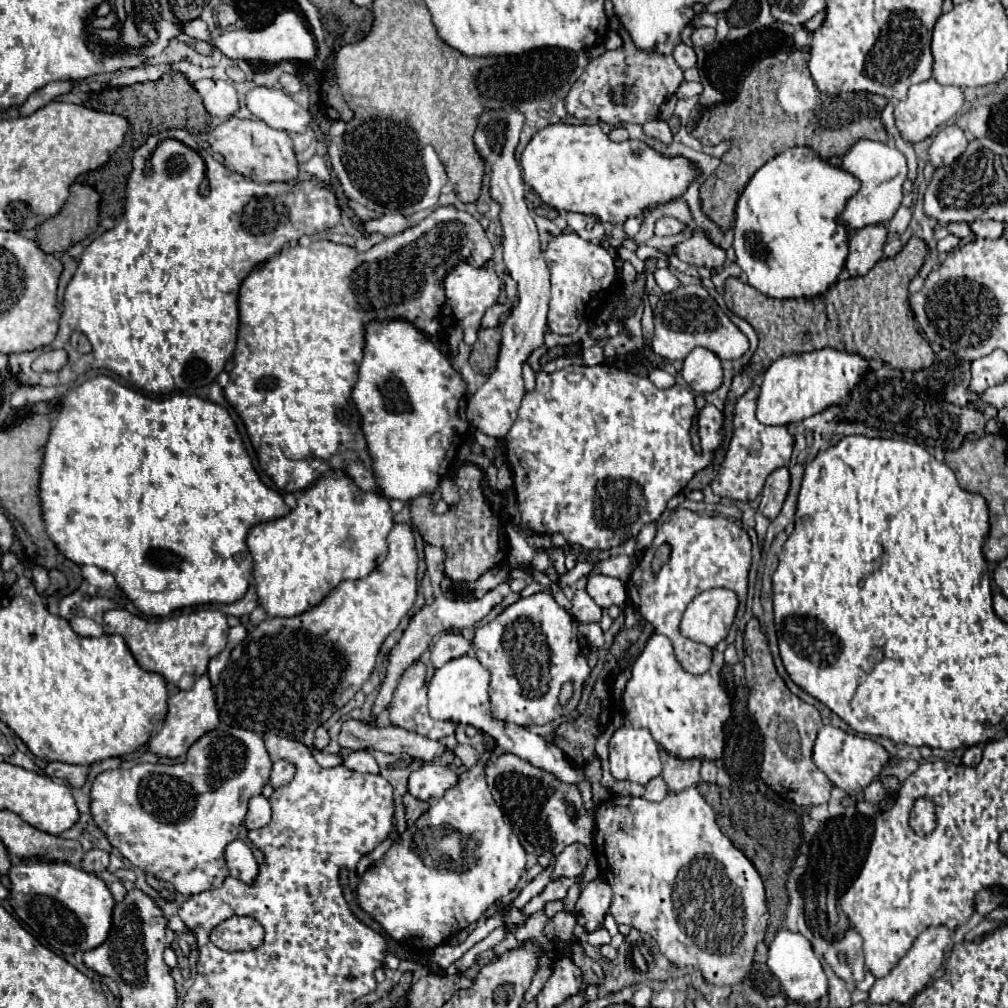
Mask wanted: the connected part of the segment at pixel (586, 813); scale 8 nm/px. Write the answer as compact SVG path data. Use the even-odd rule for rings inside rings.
M499 754L495 760L489 760L485 764L485 776L487 782L493 782L495 800L529 854L559 856L569 844L583 844L591 848L595 820L593 812L583 806L577 784L561 782L551 772L537 768L515 754ZM555 832L559 832L559 838Z

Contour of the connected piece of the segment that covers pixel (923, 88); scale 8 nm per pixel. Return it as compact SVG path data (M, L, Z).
M933 78L923 82L923 84L915 84L909 88L909 96L901 102L895 104L895 126L901 132L903 140L917 144L921 140L925 140L927 136L931 136L937 126L945 124L949 118L953 118L957 114L957 110L963 104L963 92L957 86L943 86L937 84Z

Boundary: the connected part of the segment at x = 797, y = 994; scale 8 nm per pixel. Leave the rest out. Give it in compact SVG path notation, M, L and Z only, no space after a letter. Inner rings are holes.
M789 905L786 911L786 925L784 930L779 930L775 940L769 946L769 960L767 966L773 972L773 976L779 980L783 992L787 994L789 1000L799 1002L799 1004L815 1004L821 996L827 994L827 974L823 966L819 962L819 958L813 954L811 942L805 938L803 934L799 934L798 920L801 909L798 915L792 915L792 905Z

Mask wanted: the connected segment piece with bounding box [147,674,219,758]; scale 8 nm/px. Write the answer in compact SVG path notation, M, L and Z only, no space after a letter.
M201 676L191 690L181 690L175 696L169 698L169 712L165 718L165 724L157 736L153 736L147 742L147 750L157 754L157 756L167 756L167 758L179 758L185 756L189 746L199 740L203 734L215 730L219 726L219 714L215 712L215 694L209 682L209 676Z

